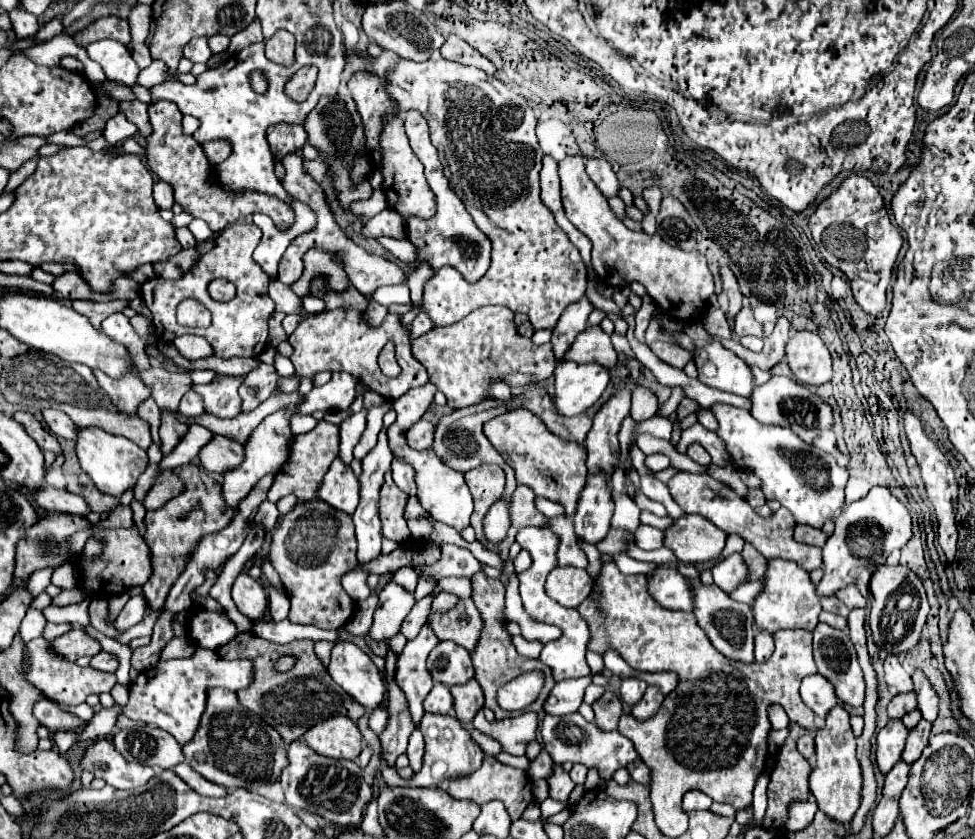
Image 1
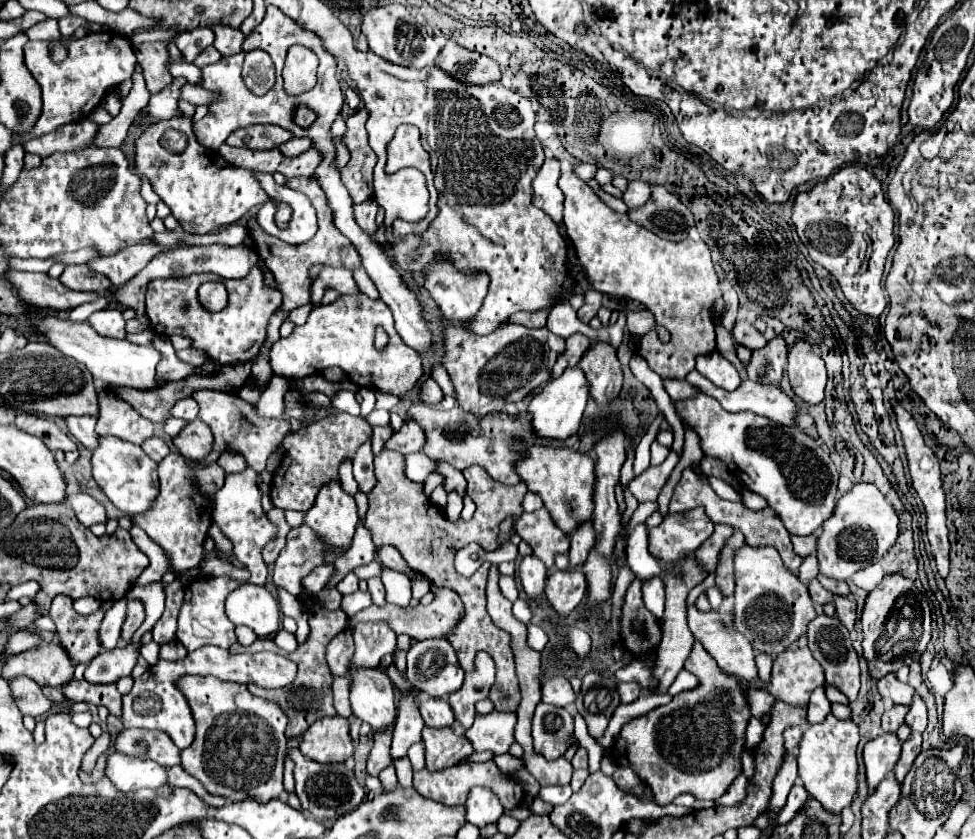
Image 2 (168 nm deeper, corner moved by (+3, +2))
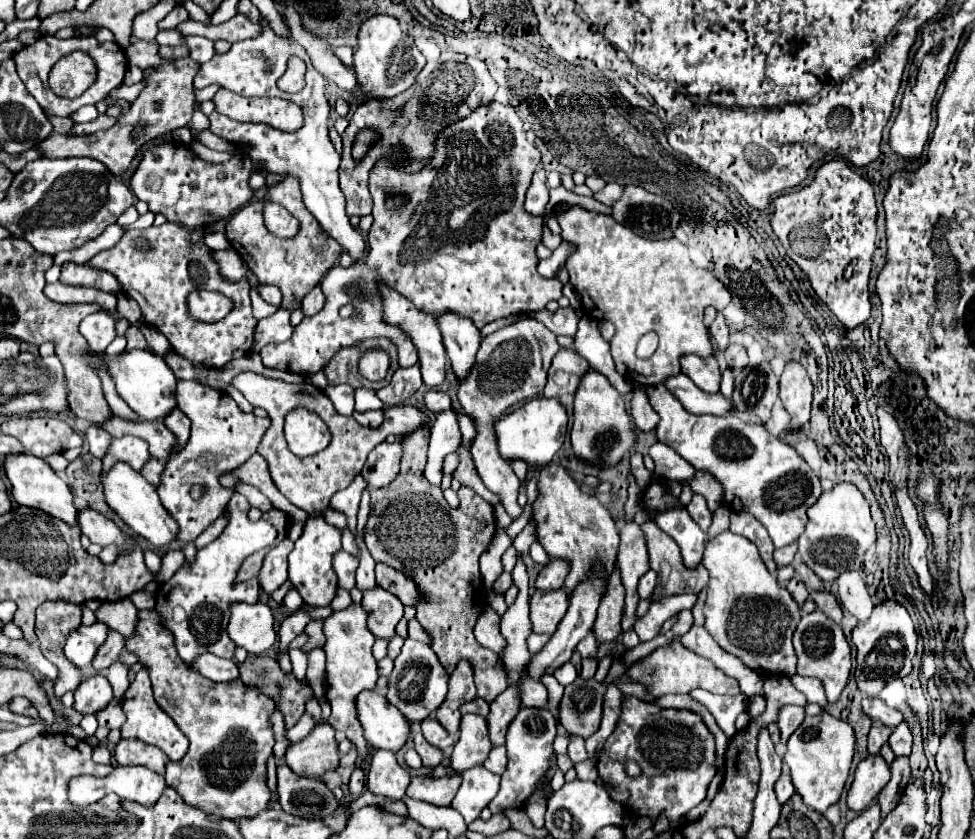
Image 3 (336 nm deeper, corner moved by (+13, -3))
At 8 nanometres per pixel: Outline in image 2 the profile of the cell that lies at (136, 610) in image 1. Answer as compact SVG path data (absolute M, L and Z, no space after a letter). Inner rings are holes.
M119 599L113 603L113 607L105 613L105 619L101 621L101 643L103 649L113 649L119 643L119 631L123 627L123 619L127 615L127 599Z

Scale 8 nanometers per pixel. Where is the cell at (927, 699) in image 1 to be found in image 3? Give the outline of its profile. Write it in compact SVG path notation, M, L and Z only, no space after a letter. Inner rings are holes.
M901 722L901 724L893 730L893 734L891 734L891 738L889 738L889 746L891 746L891 750L893 750L893 754L895 754L897 758L911 754L911 732L909 732L909 728L907 728L905 722Z

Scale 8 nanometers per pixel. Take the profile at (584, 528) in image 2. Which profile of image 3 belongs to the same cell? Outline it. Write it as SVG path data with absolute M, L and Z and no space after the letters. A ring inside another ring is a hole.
M551 560L537 576L535 580L535 588L537 590L559 590L565 582L565 576L569 572L569 564L565 564L563 560Z

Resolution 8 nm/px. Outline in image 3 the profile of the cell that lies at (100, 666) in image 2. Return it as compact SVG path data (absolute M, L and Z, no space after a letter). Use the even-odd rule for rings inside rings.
M97 674L93 678L89 678L87 682L81 682L79 688L75 690L75 704L73 708L79 714L97 714L103 708L107 708L107 704L113 700L113 690L109 680L103 674Z

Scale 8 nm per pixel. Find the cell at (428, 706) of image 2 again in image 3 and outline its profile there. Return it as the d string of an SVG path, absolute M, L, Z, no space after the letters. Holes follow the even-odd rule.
M435 718L423 720L423 722L421 722L421 732L423 732L425 740L427 740L429 744L433 744L435 748L439 748L439 750L445 750L445 748L453 746L451 736L447 734L447 730L445 730Z

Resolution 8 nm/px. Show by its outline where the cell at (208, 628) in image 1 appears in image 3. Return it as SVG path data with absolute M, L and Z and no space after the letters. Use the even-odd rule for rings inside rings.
M233 494L231 502L227 504L227 510L229 510L229 524L227 524L227 528L221 532L221 536L219 536L217 540L213 540L211 544L207 544L207 546L199 548L199 550L197 550L197 554L195 554L195 558L193 558L193 562L185 562L185 564L183 564L183 566L181 566L181 568L171 576L171 580L169 580L169 582L165 582L165 584L161 584L161 586L159 586L159 592L157 592L157 596L155 596L155 600L157 600L157 612L159 612L159 616L161 616L161 624L165 624L165 628L169 628L169 632L173 632L177 654L181 656L181 660L183 660L185 664L193 664L193 660L195 660L197 656L207 654L207 652L209 652L209 654L215 654L215 656L219 656L219 658L233 658L235 644L233 644L233 640L229 640L229 634L227 634L227 624L229 624L229 604L233 604L233 602L247 602L247 604L253 604L253 602L257 602L257 596L259 596L259 584L257 584L257 582L241 582L241 584L237 584L237 582L235 582L237 570L239 570L241 562L243 562L249 554L253 554L253 552L257 552L257 550L261 550L261 548L265 548L265 546L273 544L273 540L275 540L275 536L277 536L277 532L273 530L273 526L271 526L271 524L267 524L267 520L251 522L251 520L247 518L249 502L245 500L245 496L241 496L241 494Z

